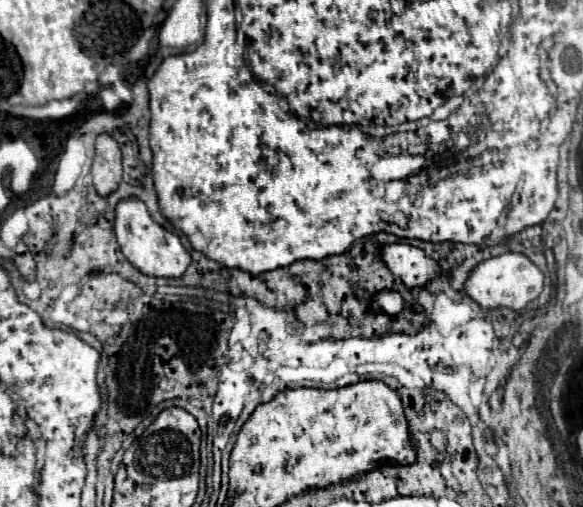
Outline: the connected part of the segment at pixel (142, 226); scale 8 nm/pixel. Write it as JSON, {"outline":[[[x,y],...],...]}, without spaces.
{"outline":[[[125,199],[117,205],[117,217],[115,217],[113,229],[117,235],[117,243],[123,251],[123,255],[127,257],[127,261],[145,275],[179,279],[191,263],[191,255],[185,251],[179,237],[169,233],[161,225],[157,225],[151,219],[145,203],[139,199]]]}

